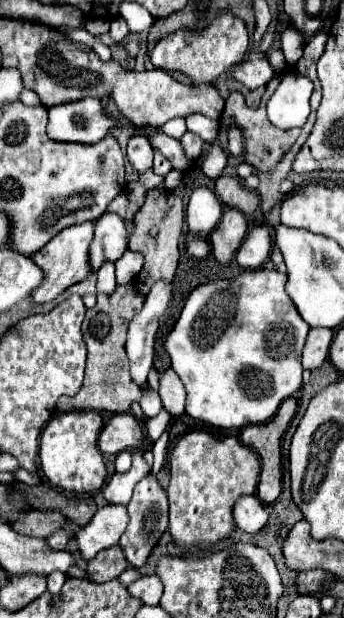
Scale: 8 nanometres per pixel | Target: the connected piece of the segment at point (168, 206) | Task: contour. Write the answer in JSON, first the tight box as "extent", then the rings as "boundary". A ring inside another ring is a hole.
{"extent":[128,193,184,295],"boundary":[[[148,193],[146,203],[142,205],[142,209],[134,217],[134,231],[132,231],[130,241],[128,241],[128,249],[140,251],[144,255],[144,269],[140,271],[140,275],[136,279],[138,293],[146,295],[150,291],[152,283],[156,283],[158,279],[172,281],[172,277],[176,273],[176,267],[178,267],[178,257],[180,257],[178,245],[180,245],[182,225],[184,225],[184,203],[182,203],[180,197],[176,197],[172,193],[166,193],[164,201],[162,199],[152,201],[152,193]],[[152,227],[158,229],[156,237],[150,235]]]}

